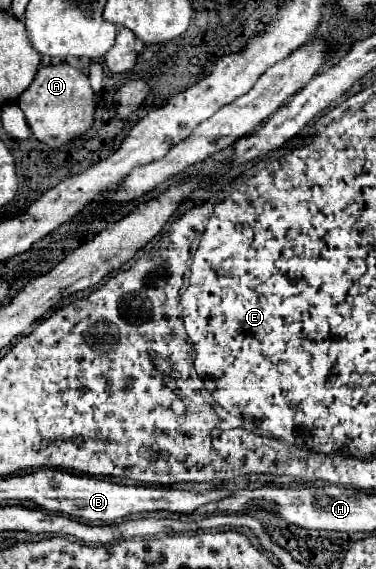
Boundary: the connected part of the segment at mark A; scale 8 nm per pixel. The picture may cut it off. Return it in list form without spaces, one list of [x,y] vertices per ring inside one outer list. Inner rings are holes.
[[[65,61],[41,65],[33,83],[19,95],[17,105],[25,113],[25,119],[33,135],[53,149],[65,145],[75,137],[81,137],[91,127],[93,111],[95,111],[89,77]]]

